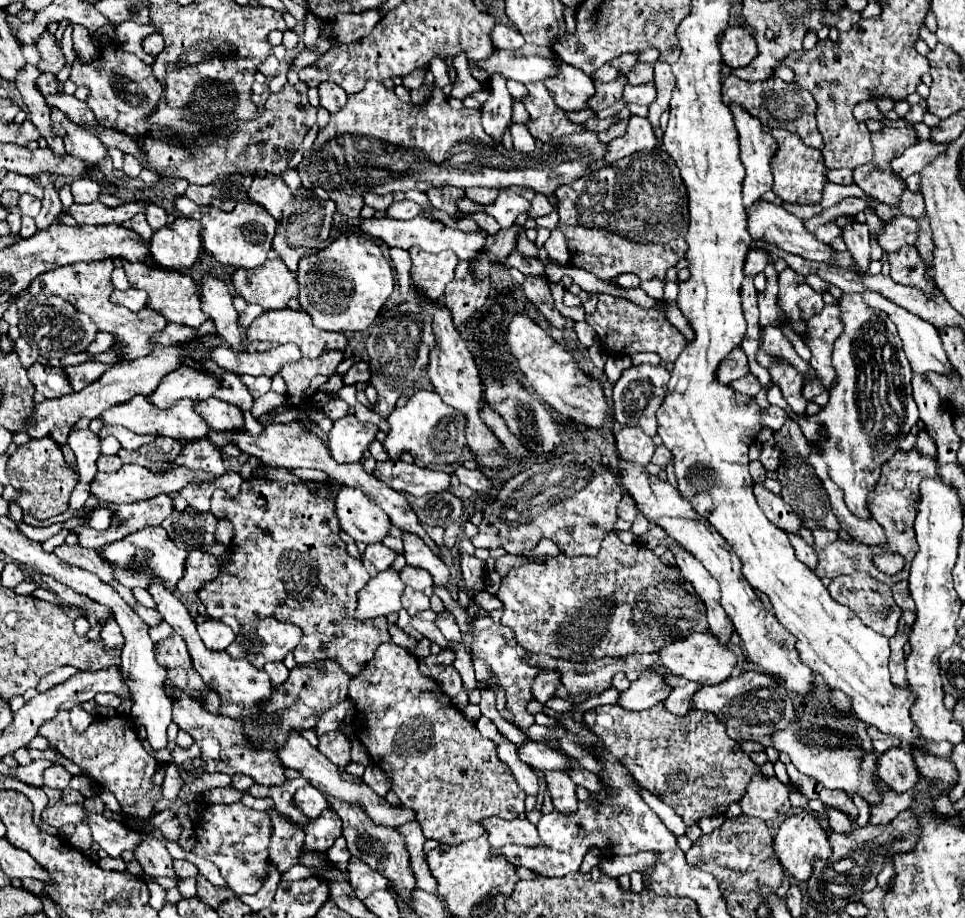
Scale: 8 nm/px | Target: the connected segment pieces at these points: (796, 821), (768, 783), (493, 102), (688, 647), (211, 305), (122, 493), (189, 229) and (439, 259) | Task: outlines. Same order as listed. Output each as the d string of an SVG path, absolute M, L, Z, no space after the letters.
M807 811L795 813L781 823L779 833L773 841L773 849L775 849L781 865L789 871L789 875L793 875L799 881L807 881L807 877L811 877L811 869L813 869L811 861L815 861L815 859L827 861L827 857L831 857L827 829L821 825L821 821L813 813L807 813Z
M755 775L739 803L743 815L759 817L763 821L787 815L791 811L789 789L777 777L767 779L763 775Z
M491 77L489 81L489 101L483 105L483 129L487 135L491 135L497 143L501 143L505 127L511 123L511 107L513 99L507 91L507 79L505 77Z
M691 633L689 637L675 641L673 645L661 649L661 663L673 671L675 675L681 675L689 681L701 683L701 685L715 685L731 677L731 669L737 665L737 659L729 647L719 645L719 639L711 633Z
M211 273L203 275L201 279L201 307L207 317L215 321L217 333L231 345L235 351L247 351L247 343L243 341L243 335L239 331L237 311L233 307L233 295L227 287L227 283L211 277Z
M123 465L117 473L97 473L93 483L91 483L91 493L95 493L105 503L127 505L127 503L145 501L145 499L151 499L151 497L157 497L157 495L177 493L183 487L187 487L189 483L211 483L211 481L215 481L215 477L219 477L219 475L213 475L209 471L189 469L185 465L179 465L179 467L165 471L165 473L151 473L141 465Z
M179 217L159 229L149 241L151 259L167 269L191 267L203 253L199 241L199 221Z
M409 249L411 255L411 279L413 285L423 287L431 299L441 299L447 283L453 277L459 257L455 253L427 253L423 249Z

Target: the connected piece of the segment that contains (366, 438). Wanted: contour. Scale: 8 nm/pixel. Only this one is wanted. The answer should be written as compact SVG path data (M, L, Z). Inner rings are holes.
M355 415L341 417L333 423L333 429L329 431L329 451L337 463L359 461L369 449L371 441L375 441L377 431L379 429L373 423L359 423Z

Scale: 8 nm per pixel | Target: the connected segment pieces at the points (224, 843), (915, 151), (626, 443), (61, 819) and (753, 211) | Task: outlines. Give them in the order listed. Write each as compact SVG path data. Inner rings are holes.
M243 803L209 805L203 809L203 819L195 825L195 837L195 855L215 863L235 895L259 891L267 879L267 845L271 837L271 821L265 811L249 809Z
M919 141L917 145L909 147L899 155L895 161L891 161L891 169L897 173L897 177L905 179L913 173L923 171L935 157L947 151L949 143L935 143L935 141Z
M623 427L615 433L617 453L623 457L623 461L631 461L635 465L647 465L651 463L651 457L655 453L655 445L651 437L647 437L637 427Z
M57 801L55 807L45 809L41 813L41 819L53 827L63 827L65 823L79 823L79 821L87 819L87 815L81 805L67 805L63 801Z
M759 199L755 201L755 205L747 207L747 231L753 239L757 241L765 241L769 245L775 245L787 253L795 253L795 255L801 255L803 259L811 259L811 261L823 261L823 263L831 263L831 265L837 265L837 267L845 267L845 269L851 269L851 271L857 271L855 263L851 261L851 255L847 251L843 253L835 253L829 245L821 243L815 239L815 235L811 235L801 219L797 219L795 215L787 213L783 207L779 205L773 205L765 199Z

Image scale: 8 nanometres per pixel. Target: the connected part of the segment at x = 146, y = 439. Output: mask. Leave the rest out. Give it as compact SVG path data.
M107 425L107 429L101 429L97 435L99 435L101 439L105 439L107 435L117 437L123 449L139 449L141 445L151 443L151 441L155 439L155 435L135 435L135 433L131 433L129 429L119 429L119 427L109 427L109 425Z

